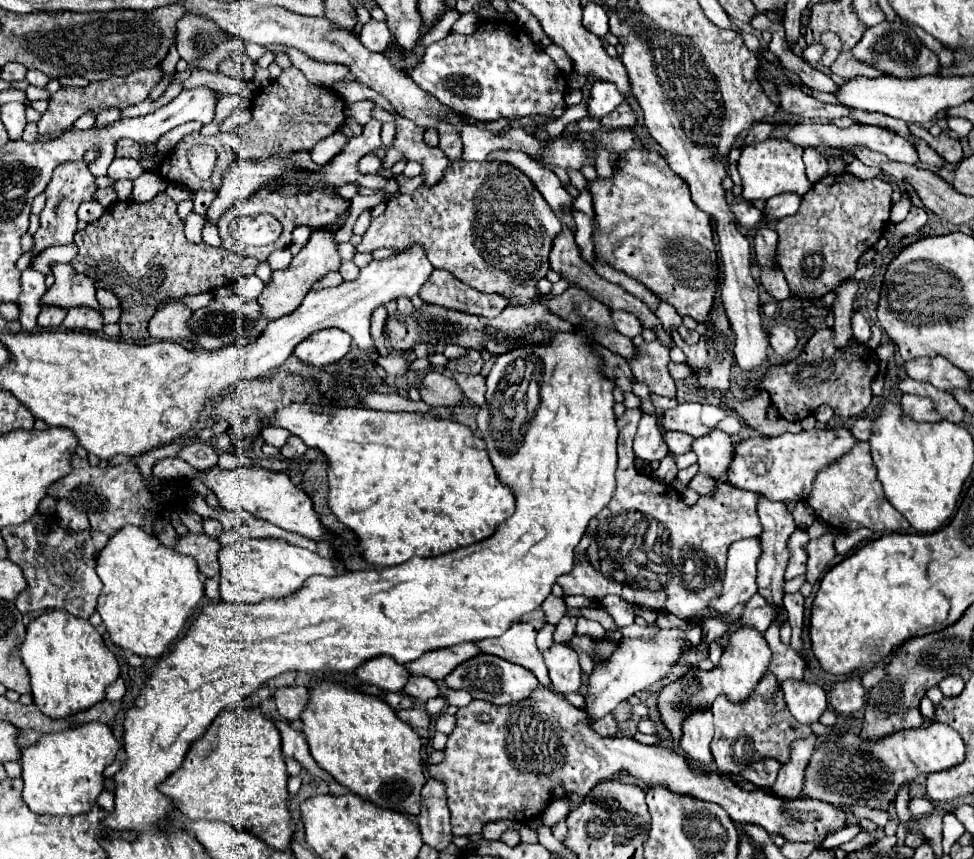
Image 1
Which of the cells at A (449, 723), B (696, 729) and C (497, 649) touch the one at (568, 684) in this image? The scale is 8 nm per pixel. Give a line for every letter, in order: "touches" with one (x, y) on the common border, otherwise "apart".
A: apart
B: apart
C: touches (546, 667)

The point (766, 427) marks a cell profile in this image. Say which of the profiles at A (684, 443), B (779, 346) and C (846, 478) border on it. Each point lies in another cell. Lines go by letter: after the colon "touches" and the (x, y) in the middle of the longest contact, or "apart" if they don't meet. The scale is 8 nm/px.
A: apart
B: apart
C: apart

